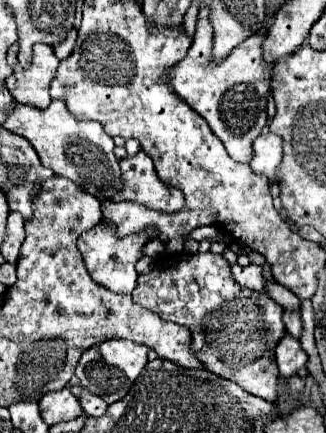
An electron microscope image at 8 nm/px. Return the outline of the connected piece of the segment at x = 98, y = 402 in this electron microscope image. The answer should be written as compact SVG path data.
M83 389L79 401L81 401L83 411L85 411L87 415L91 415L91 417L101 417L101 415L107 411L107 403L105 403L101 397L91 395L87 389Z

